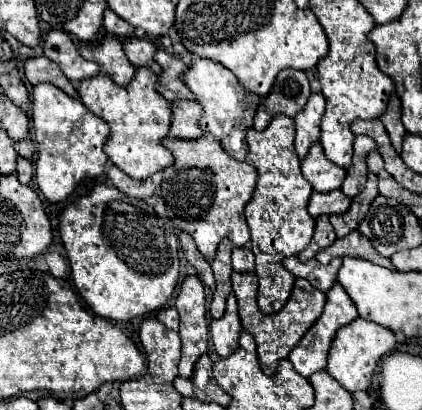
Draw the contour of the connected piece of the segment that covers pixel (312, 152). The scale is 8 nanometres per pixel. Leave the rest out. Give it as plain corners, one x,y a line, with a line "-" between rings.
315,142
309,148
309,154
301,160
301,172
313,184
313,188
317,192
329,192
329,190
341,188
343,178
347,174
345,168
341,168
325,158
319,142

